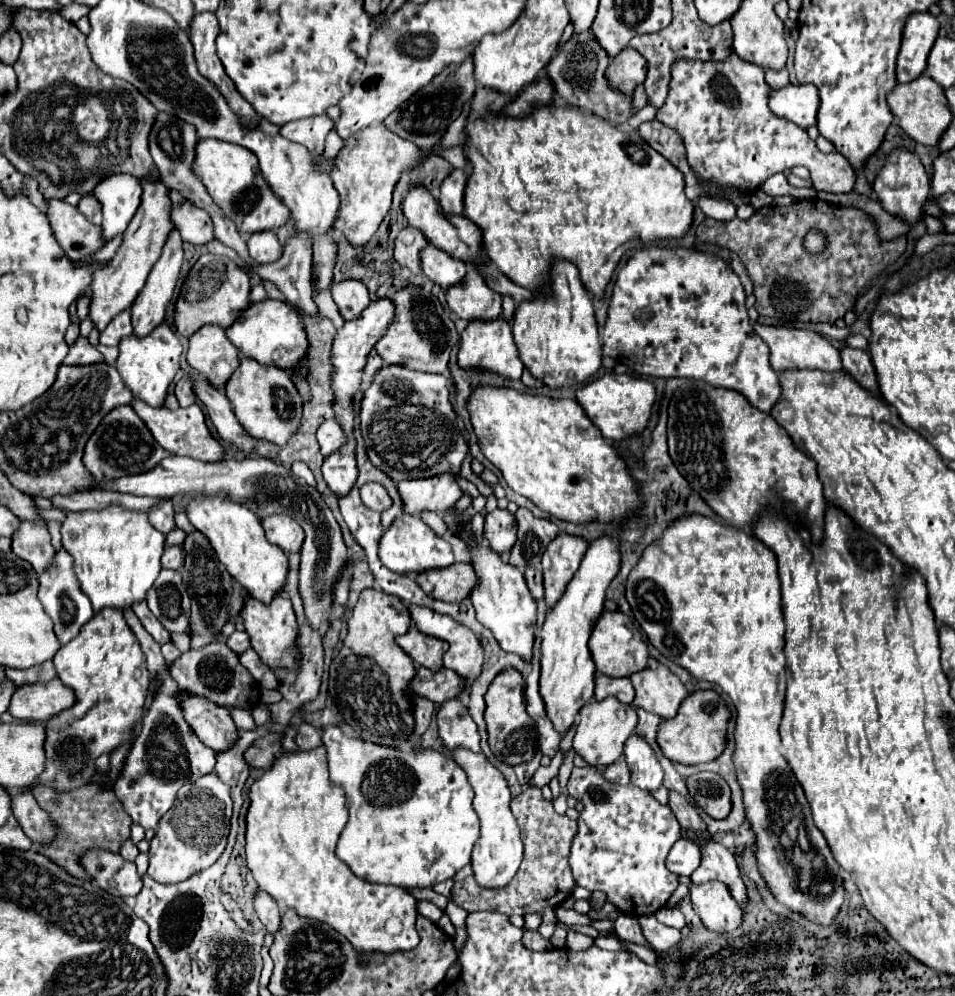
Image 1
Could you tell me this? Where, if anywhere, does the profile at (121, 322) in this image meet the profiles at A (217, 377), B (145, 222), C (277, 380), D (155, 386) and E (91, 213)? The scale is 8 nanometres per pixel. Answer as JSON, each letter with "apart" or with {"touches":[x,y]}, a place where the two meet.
{"A":"apart","B":{"touches":[114,317]},"C":"apart","D":{"touches":[123,338]},"E":"apart"}

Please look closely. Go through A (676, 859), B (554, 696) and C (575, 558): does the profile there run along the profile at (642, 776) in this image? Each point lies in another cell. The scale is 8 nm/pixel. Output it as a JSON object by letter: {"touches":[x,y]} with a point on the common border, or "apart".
{"A":"apart","B":"apart","C":"apart"}

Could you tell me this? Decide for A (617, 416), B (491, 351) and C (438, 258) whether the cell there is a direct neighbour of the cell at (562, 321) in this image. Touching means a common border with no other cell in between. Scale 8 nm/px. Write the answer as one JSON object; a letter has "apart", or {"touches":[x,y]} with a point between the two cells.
{"A":{"touches":[585,382]},"B":{"touches":[515,345]},"C":"apart"}

